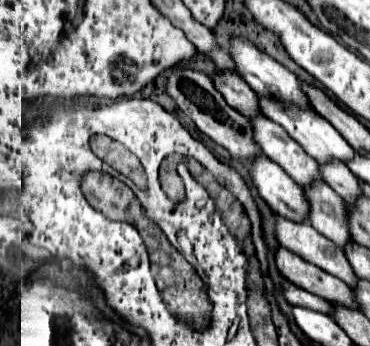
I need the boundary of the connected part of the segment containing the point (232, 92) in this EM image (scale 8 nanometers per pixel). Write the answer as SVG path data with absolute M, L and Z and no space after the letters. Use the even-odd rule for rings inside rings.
M218 72L216 76L212 76L212 82L222 92L226 102L232 104L246 118L262 114L256 108L256 96L258 94L252 88L248 88L248 84L244 84L244 80L240 80L240 76L234 76L232 72L228 72L228 74L226 72Z

